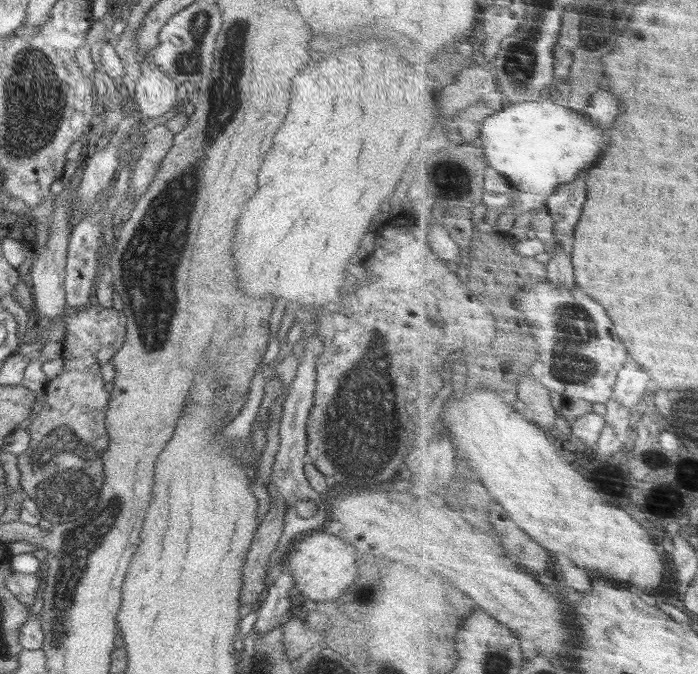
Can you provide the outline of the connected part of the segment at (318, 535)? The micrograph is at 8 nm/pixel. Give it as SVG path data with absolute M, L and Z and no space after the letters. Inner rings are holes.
M323 529L308 532L294 542L286 554L284 564L292 569L294 586L308 598L309 605L326 600L334 601L346 588L356 582L358 567L356 560L360 557L356 548L342 536L327 534Z

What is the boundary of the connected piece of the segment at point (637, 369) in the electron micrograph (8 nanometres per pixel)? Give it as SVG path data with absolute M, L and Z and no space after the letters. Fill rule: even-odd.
M628 362L628 366L624 368L624 374L620 374L620 382L614 397L624 406L630 406L630 408L638 406L644 394L648 392L650 382L652 382L650 374L638 362Z

